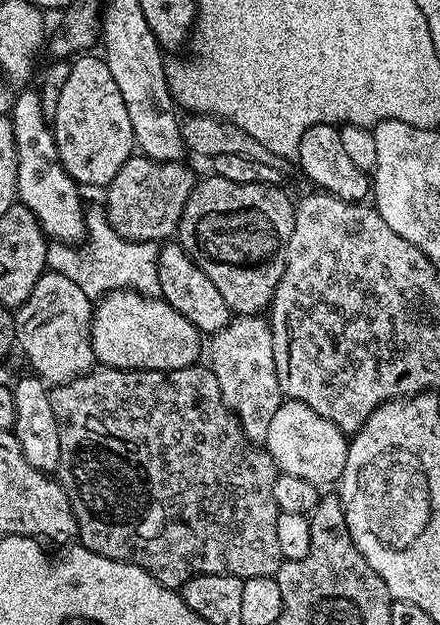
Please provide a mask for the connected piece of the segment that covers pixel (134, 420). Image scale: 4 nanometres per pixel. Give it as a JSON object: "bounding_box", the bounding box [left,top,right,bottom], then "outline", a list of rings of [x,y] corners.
{"bounding_box":[49,365,284,589],"outline":[[[98,365],[72,381],[51,386],[49,392],[52,413],[56,413],[56,425],[60,429],[60,465],[56,478],[72,505],[72,513],[78,522],[77,538],[81,546],[97,555],[136,565],[156,577],[160,585],[175,589],[180,589],[197,575],[231,575],[243,580],[277,576],[284,561],[276,537],[276,517],[279,510],[274,500],[274,486],[280,470],[265,446],[251,443],[246,436],[238,418],[224,401],[220,381],[216,381],[209,366],[195,365],[175,371],[121,371],[118,367]]]}

